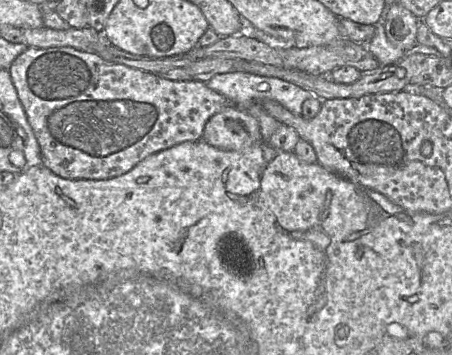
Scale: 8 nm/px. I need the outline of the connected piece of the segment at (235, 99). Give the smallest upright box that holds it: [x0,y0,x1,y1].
[206,71,314,142]

